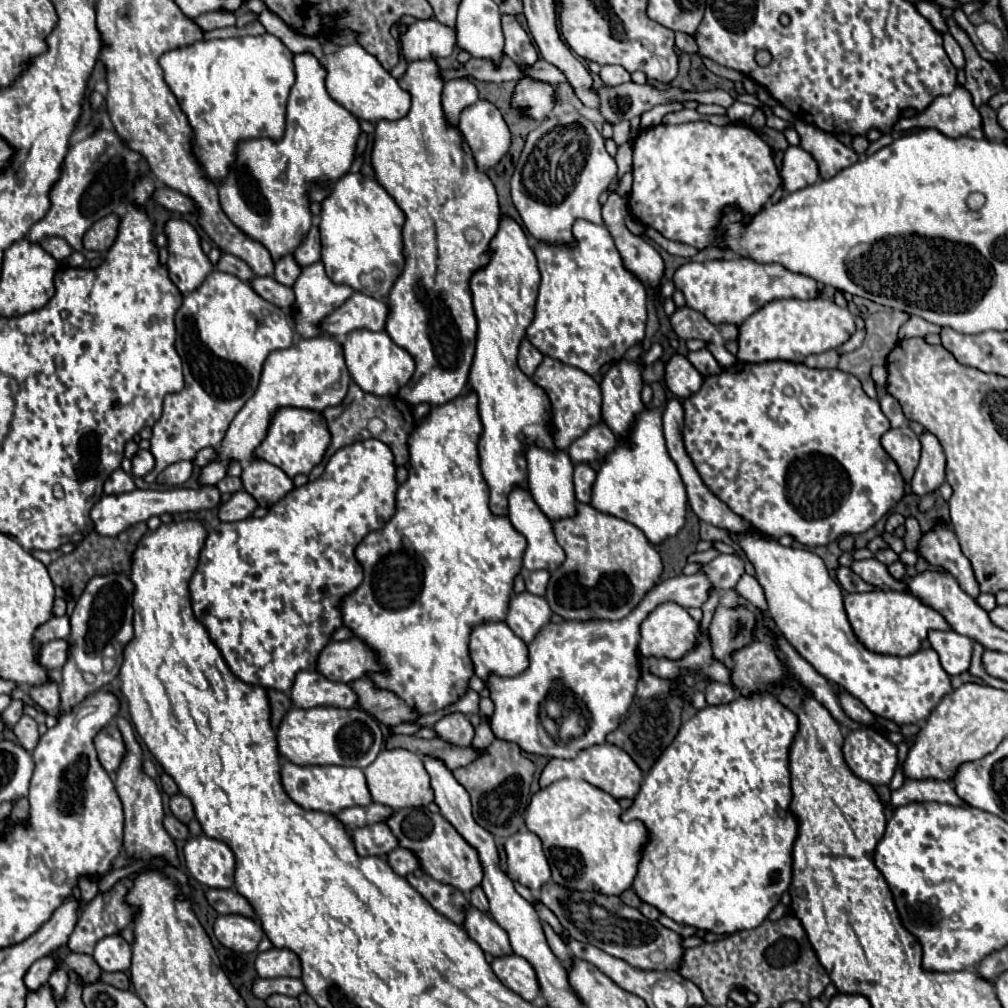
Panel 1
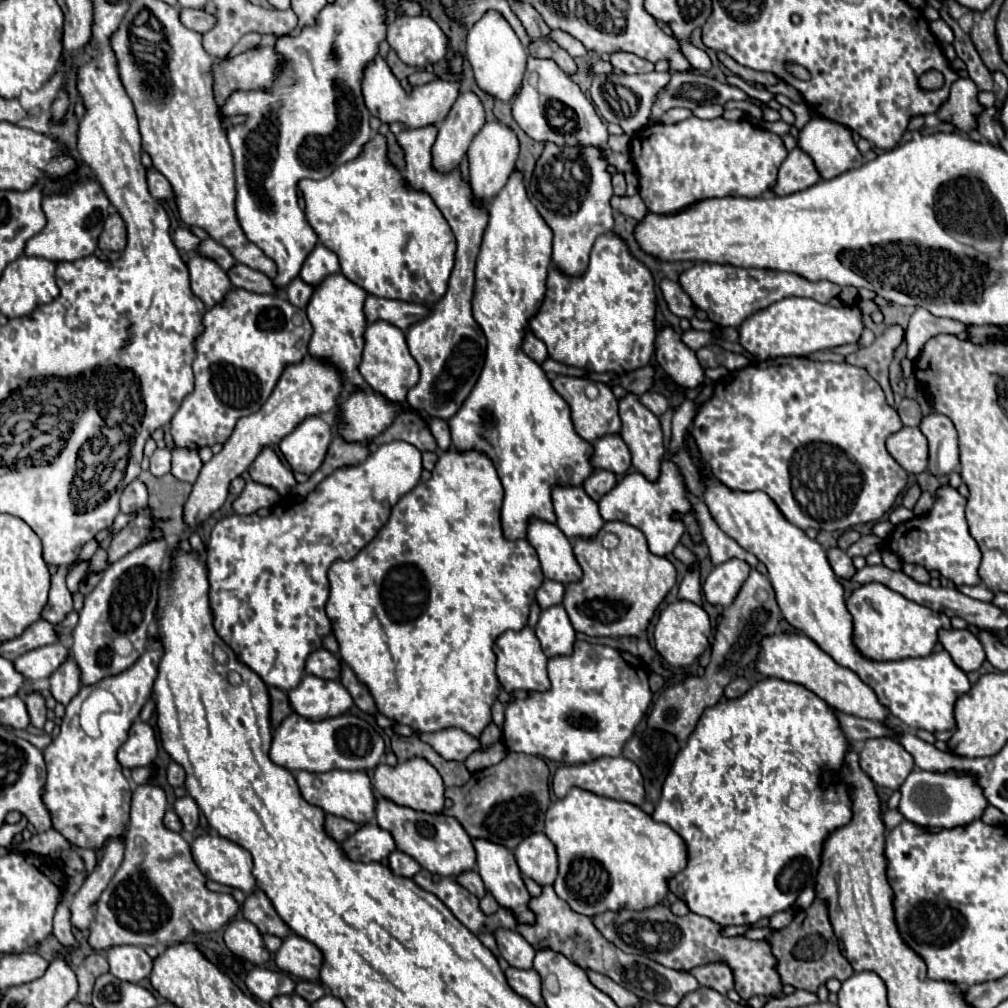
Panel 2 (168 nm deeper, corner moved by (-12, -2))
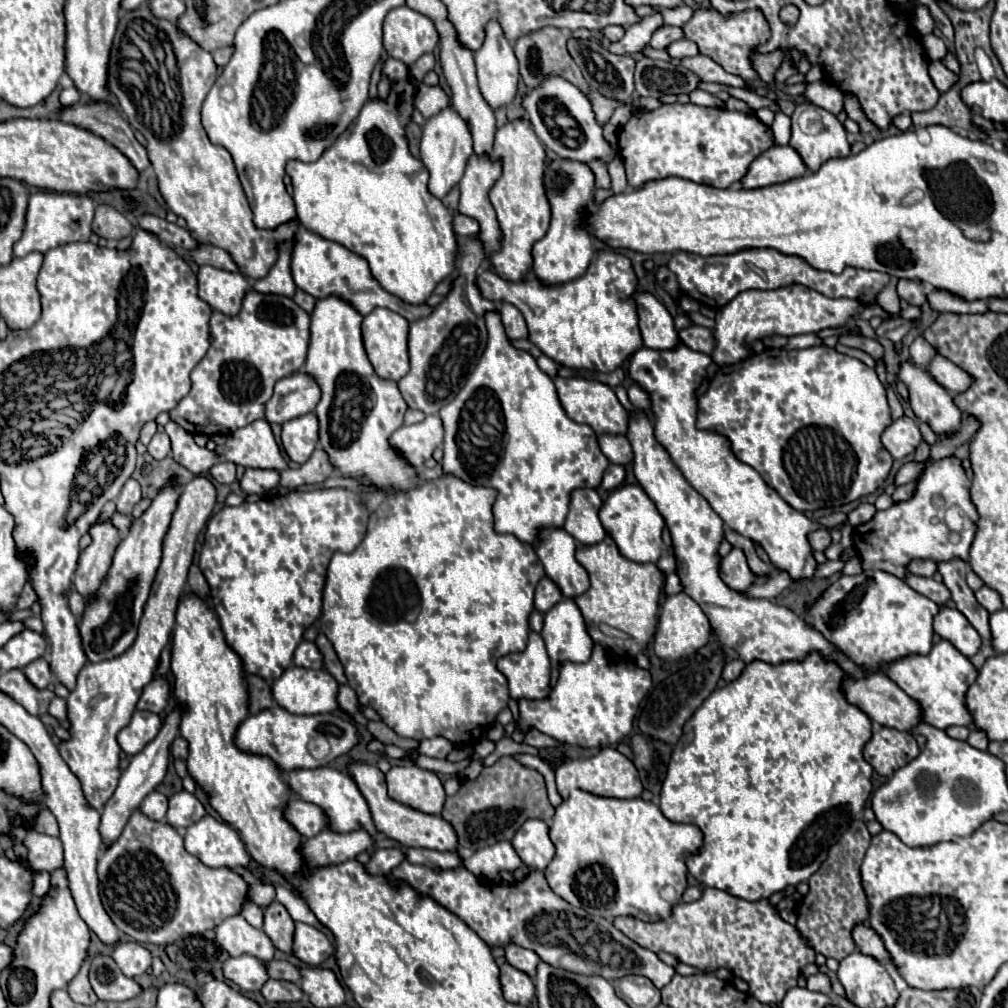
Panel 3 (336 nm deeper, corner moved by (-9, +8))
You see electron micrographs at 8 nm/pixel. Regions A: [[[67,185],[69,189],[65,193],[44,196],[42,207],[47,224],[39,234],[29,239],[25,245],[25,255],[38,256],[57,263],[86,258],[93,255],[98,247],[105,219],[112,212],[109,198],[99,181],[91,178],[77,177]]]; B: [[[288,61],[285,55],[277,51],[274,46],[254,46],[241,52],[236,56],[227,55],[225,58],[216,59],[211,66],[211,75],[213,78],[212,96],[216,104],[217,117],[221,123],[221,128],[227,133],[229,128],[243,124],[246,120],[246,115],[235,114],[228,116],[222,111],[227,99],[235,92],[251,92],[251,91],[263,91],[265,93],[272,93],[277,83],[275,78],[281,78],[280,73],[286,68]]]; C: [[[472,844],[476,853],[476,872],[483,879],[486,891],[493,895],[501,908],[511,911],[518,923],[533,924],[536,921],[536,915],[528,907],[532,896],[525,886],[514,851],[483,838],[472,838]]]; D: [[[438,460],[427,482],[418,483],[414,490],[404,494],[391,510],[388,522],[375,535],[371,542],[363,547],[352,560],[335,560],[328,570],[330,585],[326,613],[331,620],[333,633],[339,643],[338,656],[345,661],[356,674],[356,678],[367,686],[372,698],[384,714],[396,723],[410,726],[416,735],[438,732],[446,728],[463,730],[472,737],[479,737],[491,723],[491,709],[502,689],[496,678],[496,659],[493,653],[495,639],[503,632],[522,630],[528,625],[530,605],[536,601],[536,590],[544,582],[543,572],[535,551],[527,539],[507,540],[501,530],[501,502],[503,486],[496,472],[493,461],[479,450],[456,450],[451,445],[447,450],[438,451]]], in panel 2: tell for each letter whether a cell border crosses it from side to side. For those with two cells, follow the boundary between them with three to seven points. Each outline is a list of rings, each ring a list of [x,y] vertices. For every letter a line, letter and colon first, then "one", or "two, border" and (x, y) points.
A: one
B: one
C: one
D: one

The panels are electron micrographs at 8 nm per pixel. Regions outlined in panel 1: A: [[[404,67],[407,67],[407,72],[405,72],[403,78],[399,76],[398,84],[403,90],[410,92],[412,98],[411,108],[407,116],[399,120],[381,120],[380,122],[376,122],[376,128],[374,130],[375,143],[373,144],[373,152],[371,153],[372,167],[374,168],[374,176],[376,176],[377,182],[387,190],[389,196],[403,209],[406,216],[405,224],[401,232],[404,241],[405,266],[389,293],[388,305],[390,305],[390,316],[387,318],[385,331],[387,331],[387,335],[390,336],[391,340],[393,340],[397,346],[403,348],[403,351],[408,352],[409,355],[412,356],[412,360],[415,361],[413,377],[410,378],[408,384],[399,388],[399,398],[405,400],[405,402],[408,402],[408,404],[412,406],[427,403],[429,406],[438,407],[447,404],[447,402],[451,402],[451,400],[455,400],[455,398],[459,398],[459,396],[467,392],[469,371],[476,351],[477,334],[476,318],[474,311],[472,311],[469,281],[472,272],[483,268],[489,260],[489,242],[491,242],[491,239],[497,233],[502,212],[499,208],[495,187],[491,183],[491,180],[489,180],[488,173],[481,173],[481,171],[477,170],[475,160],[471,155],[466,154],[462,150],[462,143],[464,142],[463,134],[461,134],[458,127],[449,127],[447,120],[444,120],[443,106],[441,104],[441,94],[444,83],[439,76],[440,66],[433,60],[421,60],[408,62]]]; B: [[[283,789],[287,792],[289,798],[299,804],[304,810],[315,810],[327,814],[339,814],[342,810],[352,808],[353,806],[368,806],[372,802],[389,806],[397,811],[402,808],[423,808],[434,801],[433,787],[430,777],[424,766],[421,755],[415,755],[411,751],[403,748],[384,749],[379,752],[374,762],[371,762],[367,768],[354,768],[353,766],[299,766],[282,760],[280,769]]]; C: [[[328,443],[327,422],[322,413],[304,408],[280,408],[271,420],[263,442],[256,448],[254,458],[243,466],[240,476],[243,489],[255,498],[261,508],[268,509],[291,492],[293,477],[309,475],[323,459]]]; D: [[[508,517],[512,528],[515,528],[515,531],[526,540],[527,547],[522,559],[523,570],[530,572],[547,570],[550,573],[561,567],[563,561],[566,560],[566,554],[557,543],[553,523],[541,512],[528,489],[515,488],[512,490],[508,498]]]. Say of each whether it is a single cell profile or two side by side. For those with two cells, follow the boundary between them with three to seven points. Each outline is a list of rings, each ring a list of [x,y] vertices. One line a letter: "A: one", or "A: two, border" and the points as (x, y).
A: one
B: two, border (362, 770), (367, 786), (372, 801)
C: two, border (254, 457), (260, 457), (276, 465), (291, 478)
D: one

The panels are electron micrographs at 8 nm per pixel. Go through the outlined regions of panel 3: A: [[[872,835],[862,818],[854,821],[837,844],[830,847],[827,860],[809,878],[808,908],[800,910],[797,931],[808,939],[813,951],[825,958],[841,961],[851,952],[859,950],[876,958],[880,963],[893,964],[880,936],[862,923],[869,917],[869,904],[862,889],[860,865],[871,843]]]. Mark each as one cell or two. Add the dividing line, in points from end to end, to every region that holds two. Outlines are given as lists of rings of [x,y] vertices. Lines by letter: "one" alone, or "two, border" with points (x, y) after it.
A: two, border (861, 923), (851, 931), (852, 939), (857, 949)

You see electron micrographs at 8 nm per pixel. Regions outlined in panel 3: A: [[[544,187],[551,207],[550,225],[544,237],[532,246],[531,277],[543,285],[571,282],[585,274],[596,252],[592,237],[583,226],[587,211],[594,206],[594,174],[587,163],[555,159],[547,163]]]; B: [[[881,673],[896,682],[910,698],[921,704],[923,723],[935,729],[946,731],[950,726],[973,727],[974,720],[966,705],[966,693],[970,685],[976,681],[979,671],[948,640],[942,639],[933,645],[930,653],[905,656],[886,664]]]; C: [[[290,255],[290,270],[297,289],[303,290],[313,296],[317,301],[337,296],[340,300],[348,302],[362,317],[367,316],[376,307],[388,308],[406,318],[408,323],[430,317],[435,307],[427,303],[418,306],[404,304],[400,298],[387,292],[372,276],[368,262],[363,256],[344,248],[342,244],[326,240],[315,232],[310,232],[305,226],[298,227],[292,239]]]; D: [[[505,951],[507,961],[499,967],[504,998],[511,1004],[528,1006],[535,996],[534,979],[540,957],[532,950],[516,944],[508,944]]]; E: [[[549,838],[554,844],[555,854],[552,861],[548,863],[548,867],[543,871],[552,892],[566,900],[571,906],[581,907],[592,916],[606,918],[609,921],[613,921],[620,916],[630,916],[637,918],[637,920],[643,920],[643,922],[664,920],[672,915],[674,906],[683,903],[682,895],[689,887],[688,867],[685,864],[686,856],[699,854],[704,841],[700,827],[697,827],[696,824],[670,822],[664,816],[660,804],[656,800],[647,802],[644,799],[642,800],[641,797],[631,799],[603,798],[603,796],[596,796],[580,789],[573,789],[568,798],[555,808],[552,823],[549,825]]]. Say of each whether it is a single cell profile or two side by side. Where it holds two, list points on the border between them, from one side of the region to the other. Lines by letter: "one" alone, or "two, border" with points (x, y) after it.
A: one
B: one
C: one
D: two, border (506, 962), (525, 972), (533, 980)
E: one

